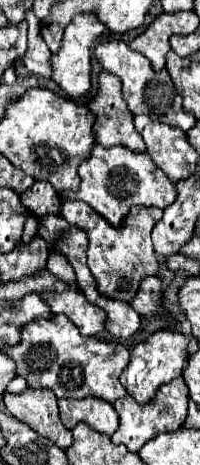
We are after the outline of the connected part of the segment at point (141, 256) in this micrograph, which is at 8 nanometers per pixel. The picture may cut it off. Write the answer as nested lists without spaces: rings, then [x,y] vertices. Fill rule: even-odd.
[[[68,200],[62,204],[62,216],[72,224],[88,232],[90,246],[88,246],[88,266],[96,280],[98,292],[112,300],[124,300],[132,302],[136,296],[136,290],[140,288],[140,282],[146,276],[156,276],[160,270],[160,262],[152,248],[152,228],[160,220],[162,210],[156,208],[140,208],[134,206],[124,220],[122,230],[116,230],[114,226],[108,226],[100,214],[96,214],[86,202],[80,200]]]

